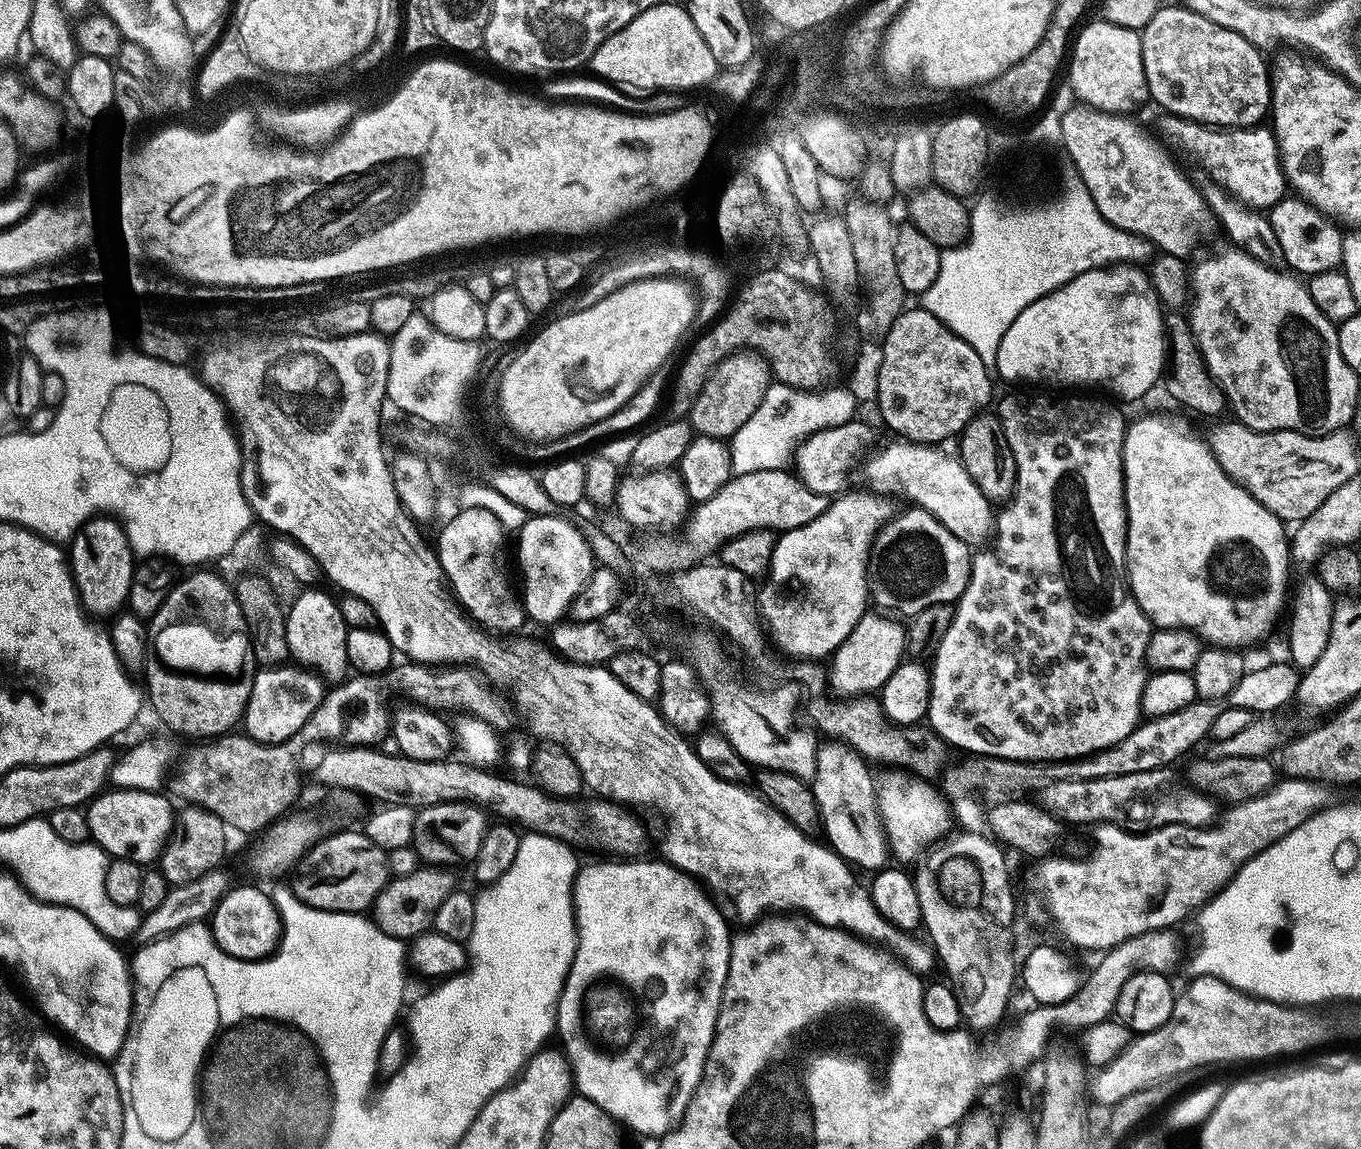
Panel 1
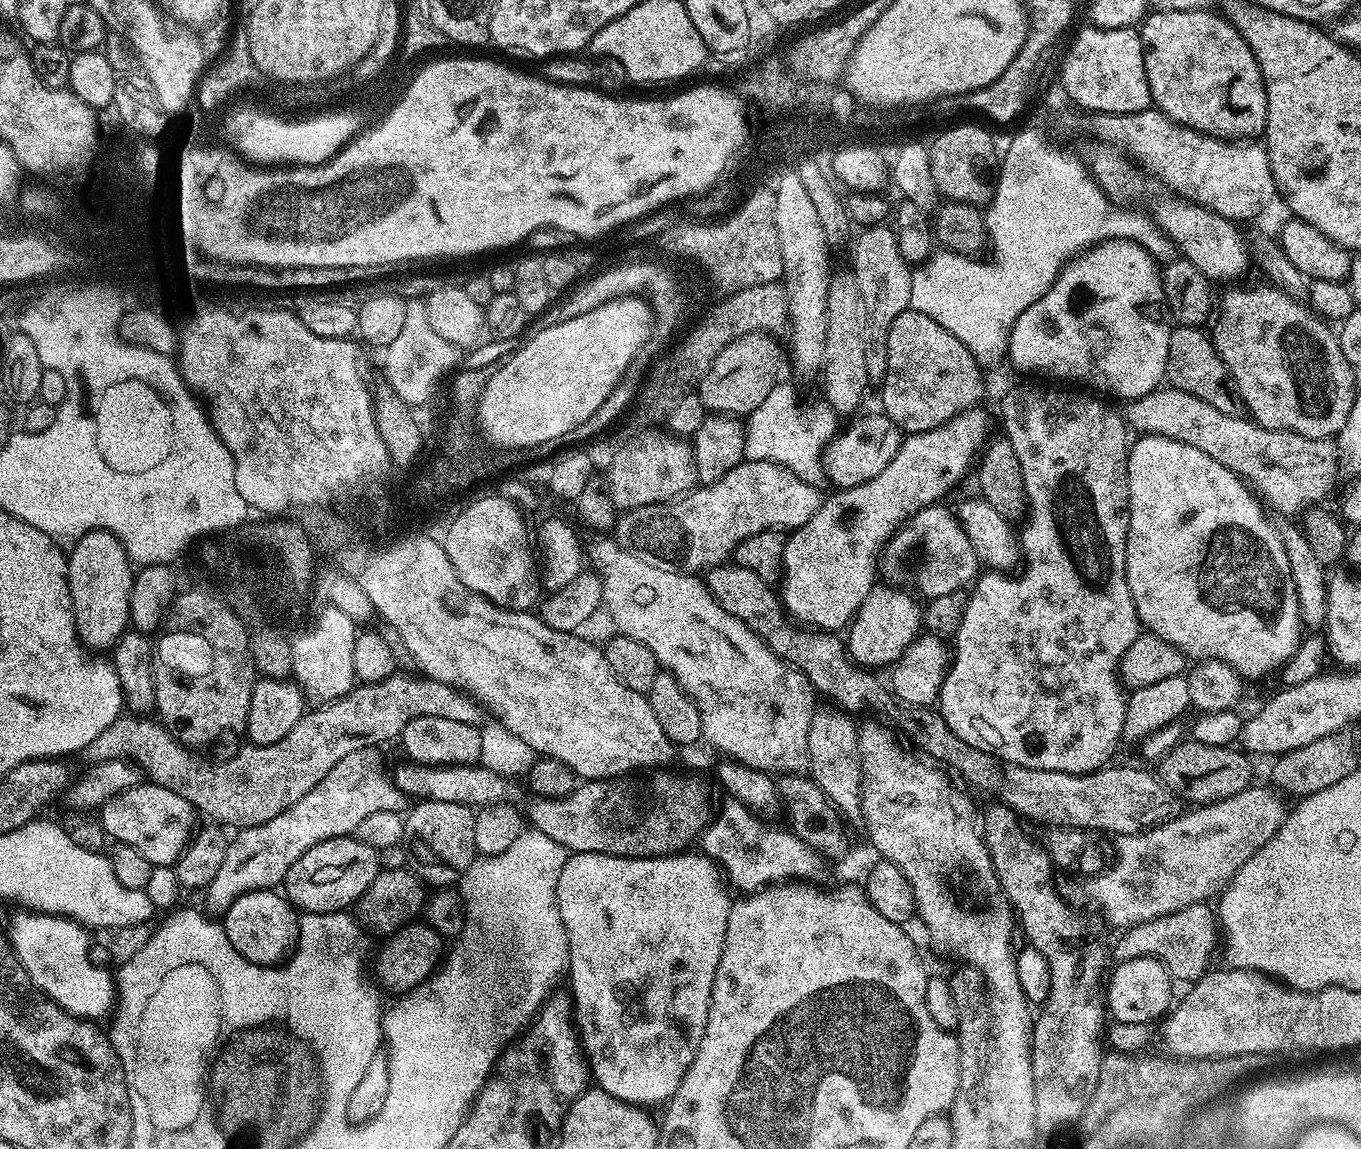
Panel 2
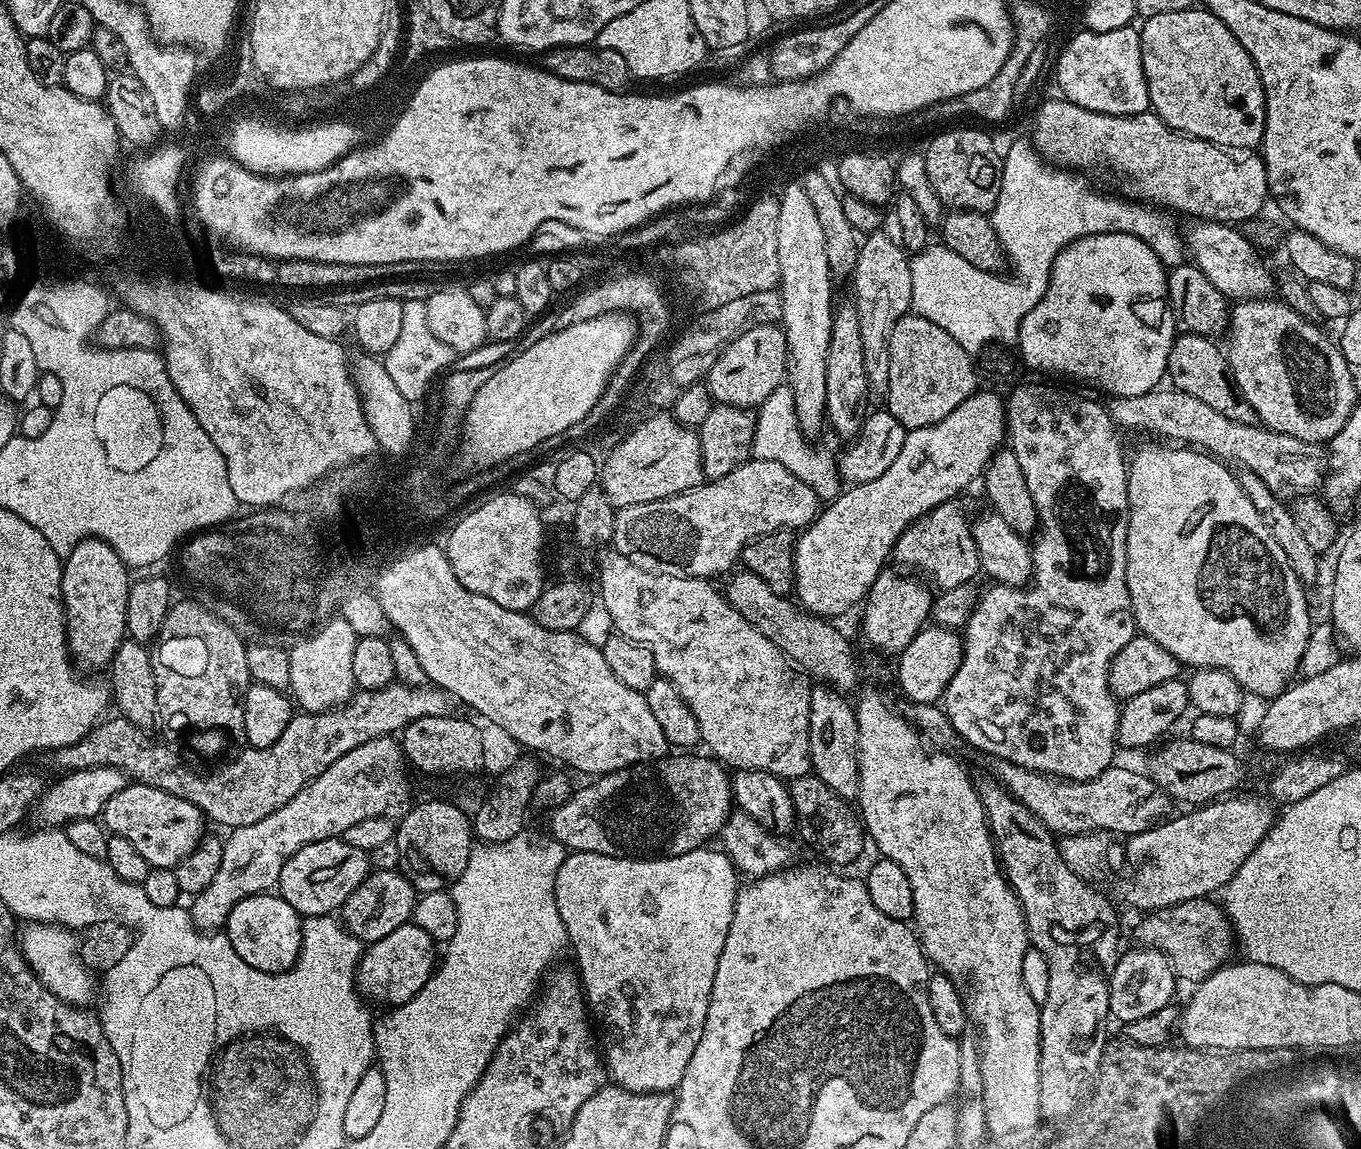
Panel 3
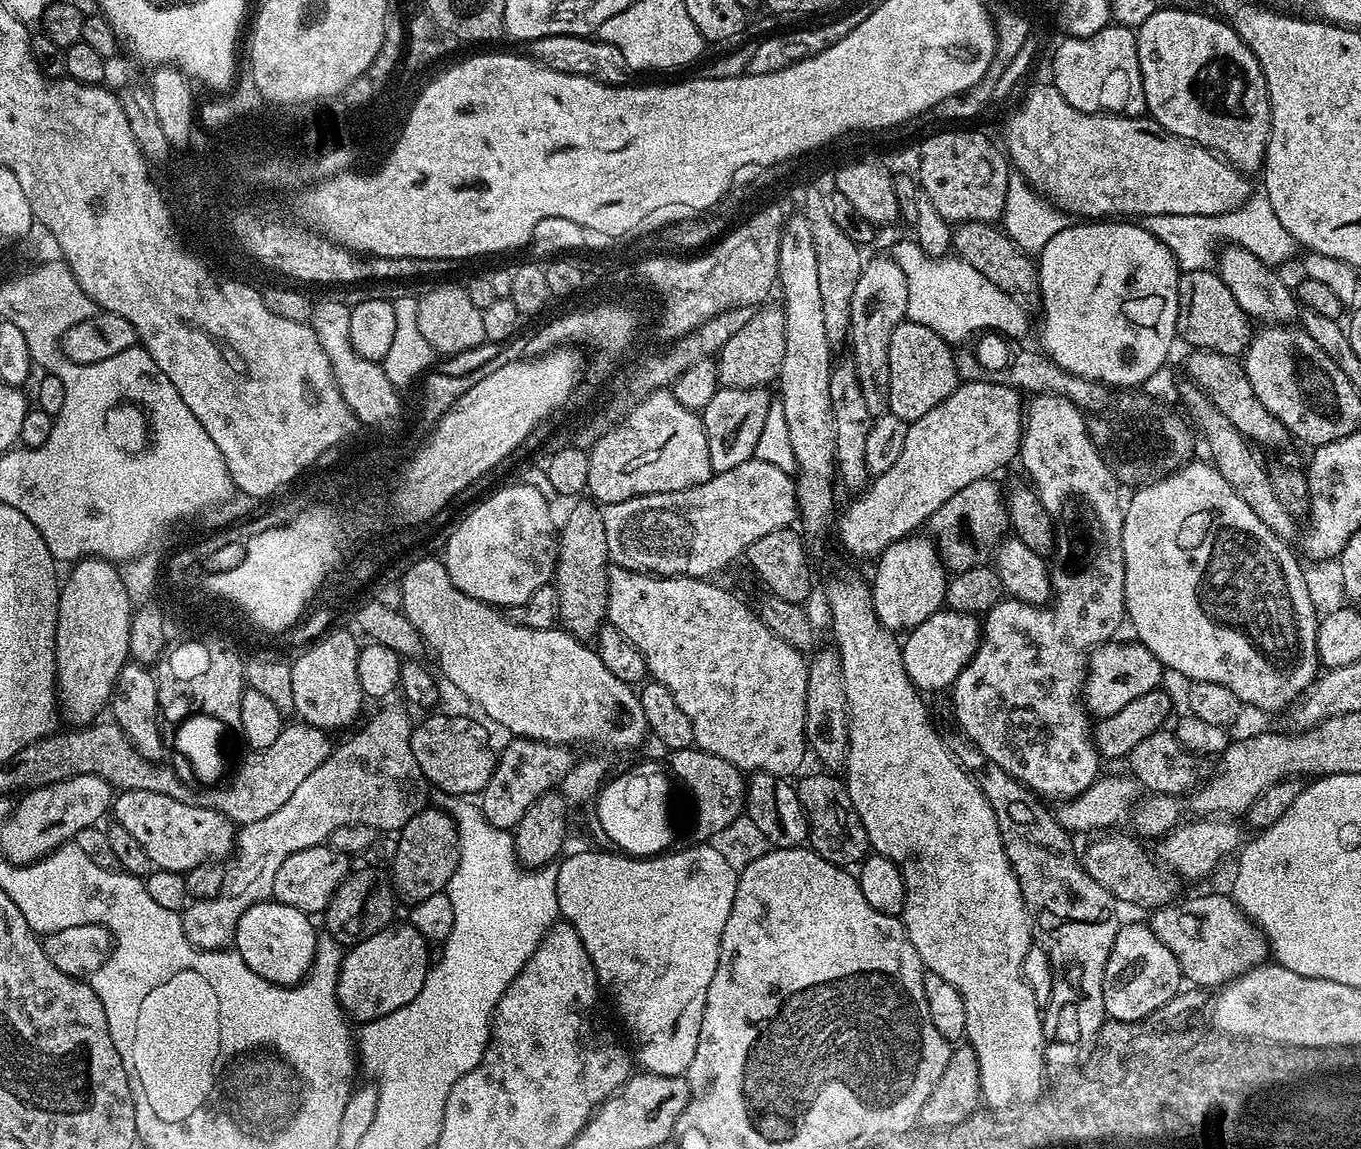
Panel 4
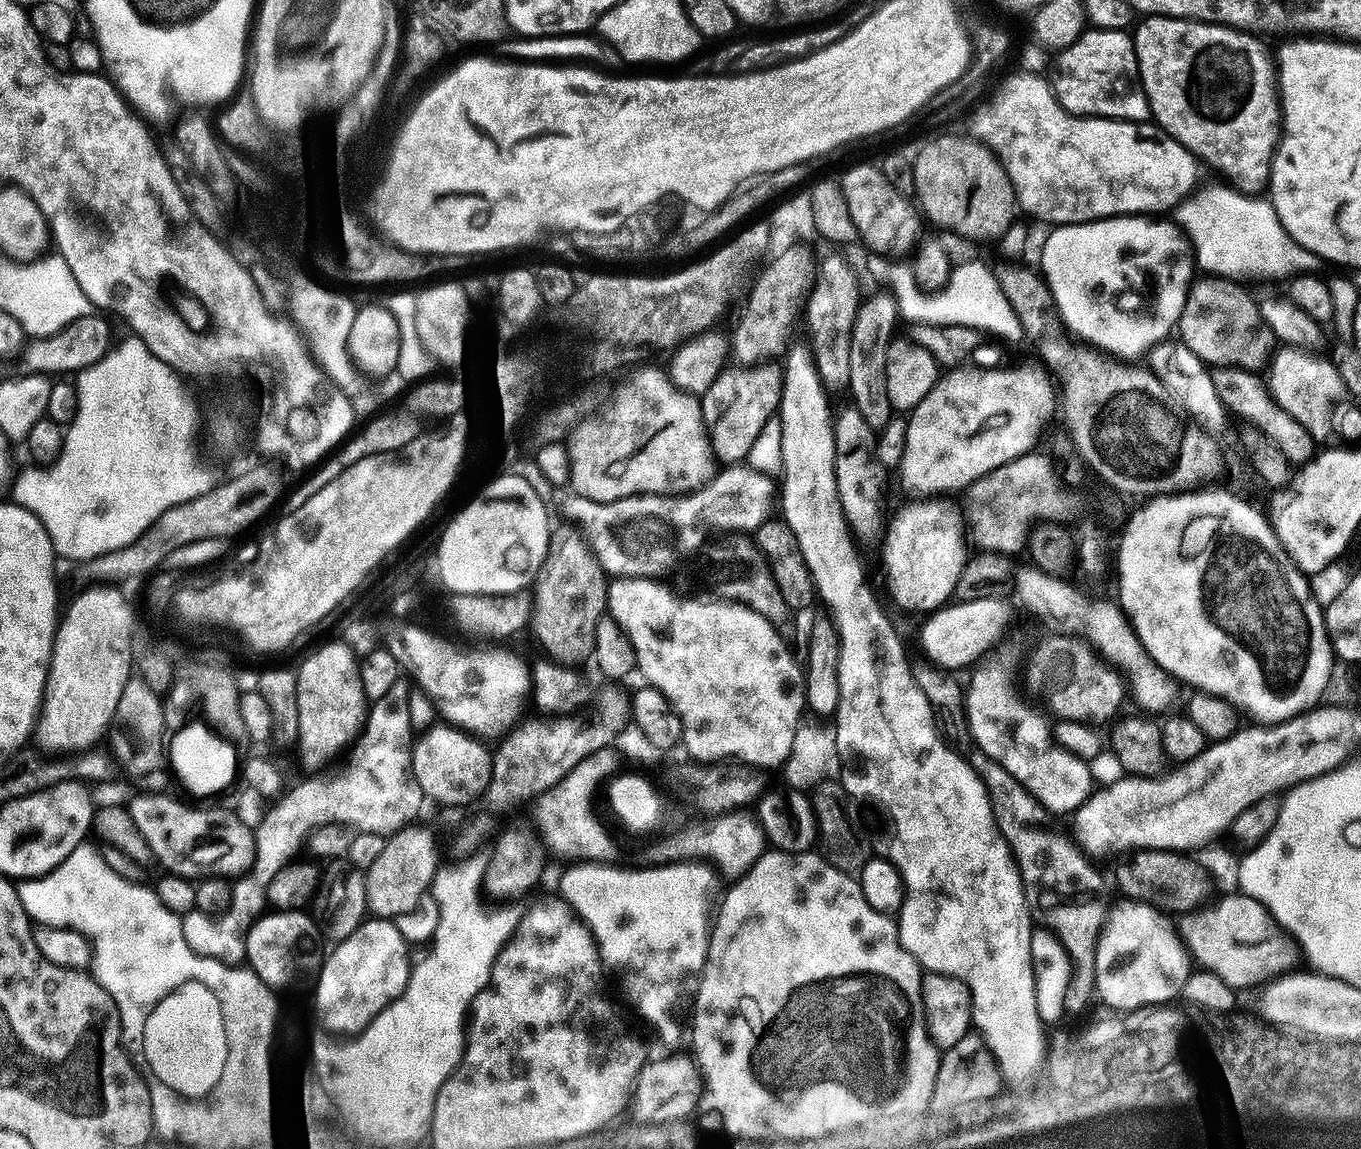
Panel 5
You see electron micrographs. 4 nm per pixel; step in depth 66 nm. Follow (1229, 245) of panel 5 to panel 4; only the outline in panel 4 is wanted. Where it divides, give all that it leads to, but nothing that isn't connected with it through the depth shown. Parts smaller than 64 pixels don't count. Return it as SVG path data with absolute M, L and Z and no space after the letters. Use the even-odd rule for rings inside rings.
M1263 194L1249 196L1242 207L1232 212L1223 212L1220 216L1146 216L1143 217L1142 226L1165 244L1170 254L1174 254L1181 273L1211 269L1214 253L1222 242L1250 250L1254 258L1262 258L1262 262L1270 266L1280 266L1283 260L1290 259L1292 248L1294 249L1292 235L1286 230L1286 226L1282 226L1282 222L1278 222L1274 206L1270 206L1267 196Z

